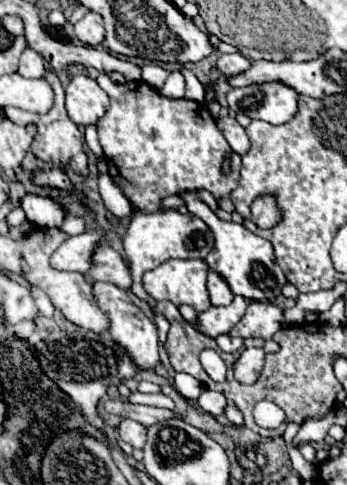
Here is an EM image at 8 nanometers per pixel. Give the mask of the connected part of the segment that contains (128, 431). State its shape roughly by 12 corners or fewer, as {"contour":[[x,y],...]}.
{"contour":[[121,419],[119,437],[135,449],[143,449],[147,427]]}

